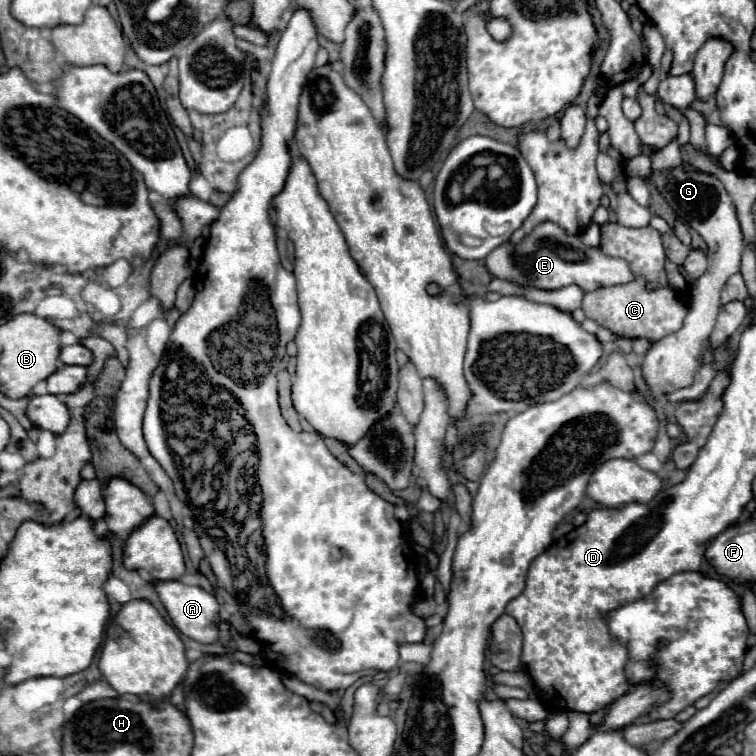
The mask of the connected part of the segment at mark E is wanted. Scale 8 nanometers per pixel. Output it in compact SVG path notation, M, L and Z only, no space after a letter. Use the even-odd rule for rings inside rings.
M552 221L536 225L532 233L526 235L520 243L502 243L486 257L484 263L492 277L536 289L560 289L576 283L584 291L594 291L606 285L628 283L632 279L632 273L624 259L602 255L600 249L584 245L578 235L566 233L566 229Z

